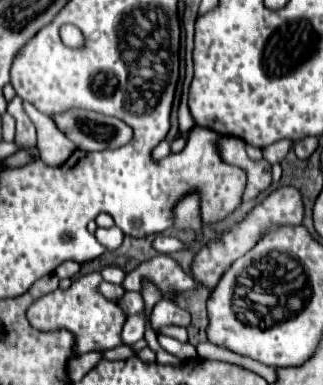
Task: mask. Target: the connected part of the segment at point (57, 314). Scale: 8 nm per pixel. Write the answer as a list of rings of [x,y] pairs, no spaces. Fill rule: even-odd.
[[[91,272],[71,284],[69,290],[55,290],[43,298],[39,298],[27,312],[27,318],[33,328],[41,332],[53,330],[69,330],[75,336],[75,352],[85,354],[91,350],[107,350],[121,346],[121,330],[125,324],[123,310],[115,300],[107,300],[97,292],[99,272]]]

